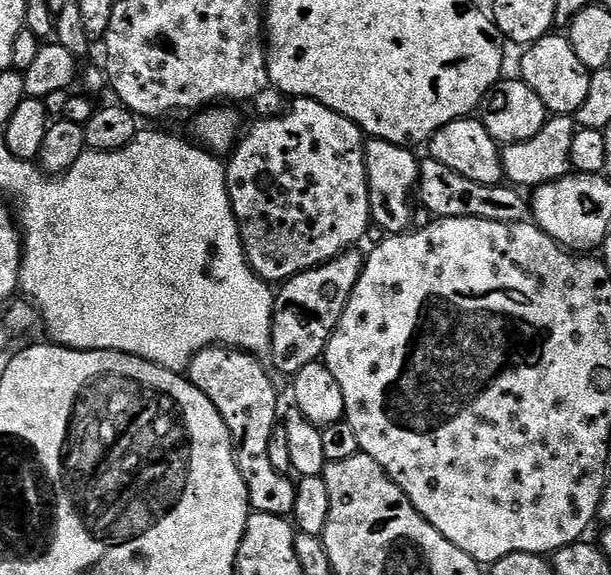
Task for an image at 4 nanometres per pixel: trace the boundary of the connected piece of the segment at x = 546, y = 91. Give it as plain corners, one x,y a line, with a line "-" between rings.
555,35
542,36
537,42
522,49
523,57
519,60
518,75
527,83
529,90
533,90
533,94
537,94
541,102
545,102
551,116
574,117
581,102
585,102
585,97
589,95
591,72
585,66
581,66
577,53
573,51
566,35

